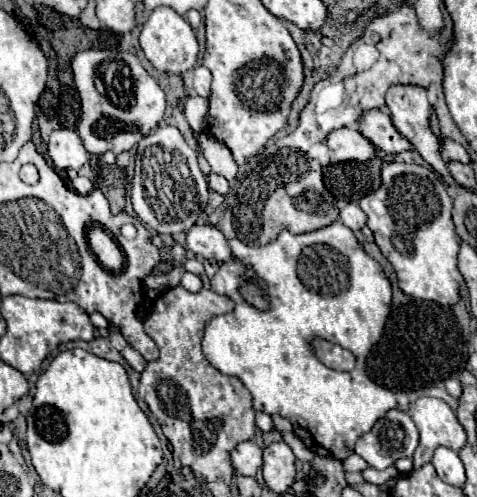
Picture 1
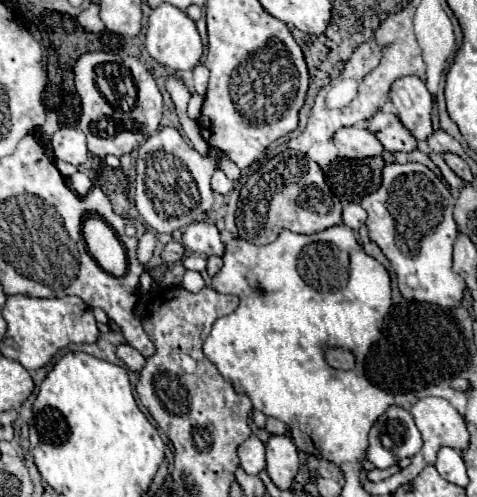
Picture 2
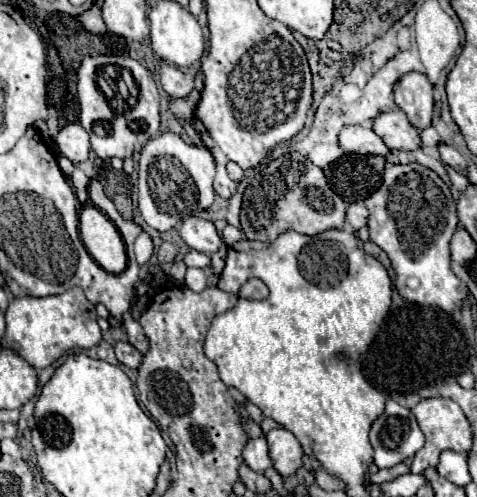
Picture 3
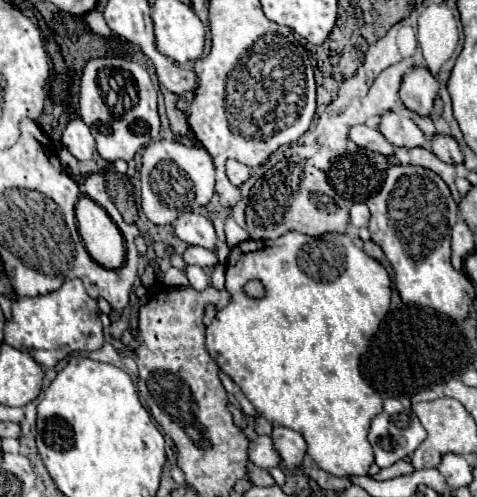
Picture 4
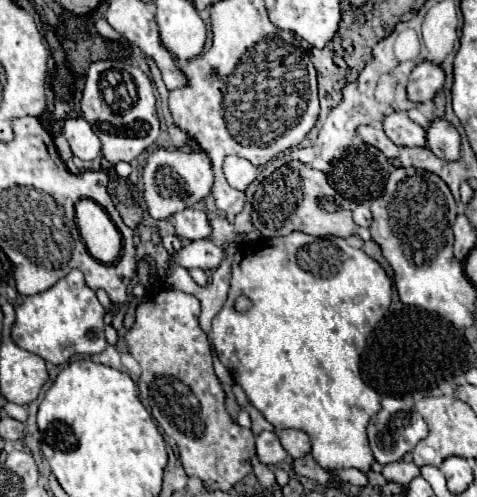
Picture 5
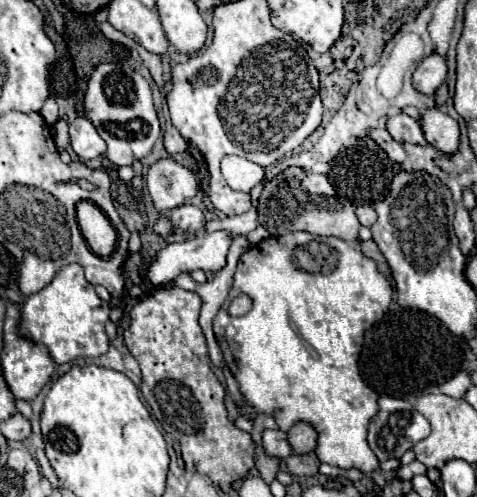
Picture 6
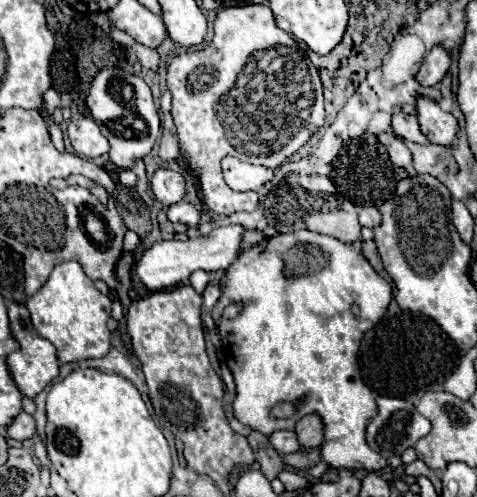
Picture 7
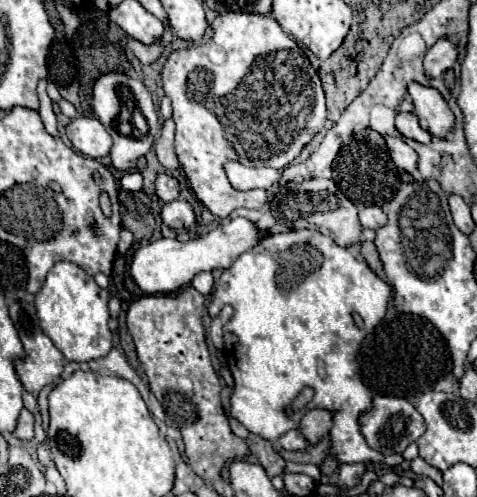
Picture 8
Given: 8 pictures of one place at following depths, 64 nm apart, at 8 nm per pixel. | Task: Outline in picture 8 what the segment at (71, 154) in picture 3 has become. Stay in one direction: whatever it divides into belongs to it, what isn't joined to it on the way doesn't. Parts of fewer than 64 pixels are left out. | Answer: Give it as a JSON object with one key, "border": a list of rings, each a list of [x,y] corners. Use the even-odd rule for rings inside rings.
{"border":[[[74,118],[66,126],[66,136],[70,138],[76,152],[90,156],[90,158],[102,158],[108,156],[112,150],[112,138],[108,136],[106,128],[100,124],[98,118]]]}

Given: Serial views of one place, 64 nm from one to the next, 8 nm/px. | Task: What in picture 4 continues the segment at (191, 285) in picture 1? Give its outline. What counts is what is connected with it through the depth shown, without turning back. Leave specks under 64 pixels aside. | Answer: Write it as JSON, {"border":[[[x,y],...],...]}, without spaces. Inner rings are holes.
{"border":[[[188,266],[186,268],[186,276],[188,276],[192,288],[198,290],[198,292],[202,292],[208,286],[208,274],[200,266]]]}

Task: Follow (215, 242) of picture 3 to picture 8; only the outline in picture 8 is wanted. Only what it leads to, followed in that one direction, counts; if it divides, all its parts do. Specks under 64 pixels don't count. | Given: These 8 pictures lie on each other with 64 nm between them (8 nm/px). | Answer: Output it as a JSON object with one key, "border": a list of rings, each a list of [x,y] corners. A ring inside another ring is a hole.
{"border":[[[178,198],[174,202],[168,202],[162,206],[162,222],[170,228],[170,230],[178,230],[178,228],[190,228],[196,218],[194,218],[194,210],[192,206],[184,200],[184,198]]]}

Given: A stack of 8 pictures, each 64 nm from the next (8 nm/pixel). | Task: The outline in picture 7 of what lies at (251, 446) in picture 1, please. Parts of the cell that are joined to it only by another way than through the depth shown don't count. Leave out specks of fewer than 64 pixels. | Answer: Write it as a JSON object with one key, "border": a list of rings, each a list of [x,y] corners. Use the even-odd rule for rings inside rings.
{"border":[[[274,432],[272,436],[270,436],[270,444],[282,454],[282,456],[286,456],[286,454],[290,454],[290,452],[298,452],[302,446],[300,446],[300,442],[298,442],[298,438],[296,438],[296,432]]]}

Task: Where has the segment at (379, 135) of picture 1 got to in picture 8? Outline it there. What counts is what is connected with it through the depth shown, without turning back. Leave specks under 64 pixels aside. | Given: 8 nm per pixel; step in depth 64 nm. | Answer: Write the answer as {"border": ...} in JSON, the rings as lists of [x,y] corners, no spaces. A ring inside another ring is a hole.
{"border":[[[406,112],[406,114],[398,114],[396,116],[396,128],[400,130],[400,134],[404,138],[412,138],[412,140],[418,140],[422,144],[428,144],[432,140],[432,134],[422,130],[420,124],[418,124],[418,118],[414,112]]]}

